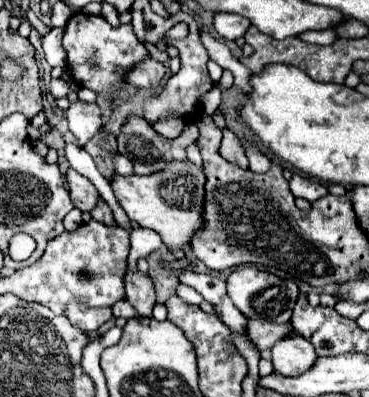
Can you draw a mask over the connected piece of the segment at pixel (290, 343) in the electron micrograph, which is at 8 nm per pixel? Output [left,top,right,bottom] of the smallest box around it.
[272,332,316,376]

